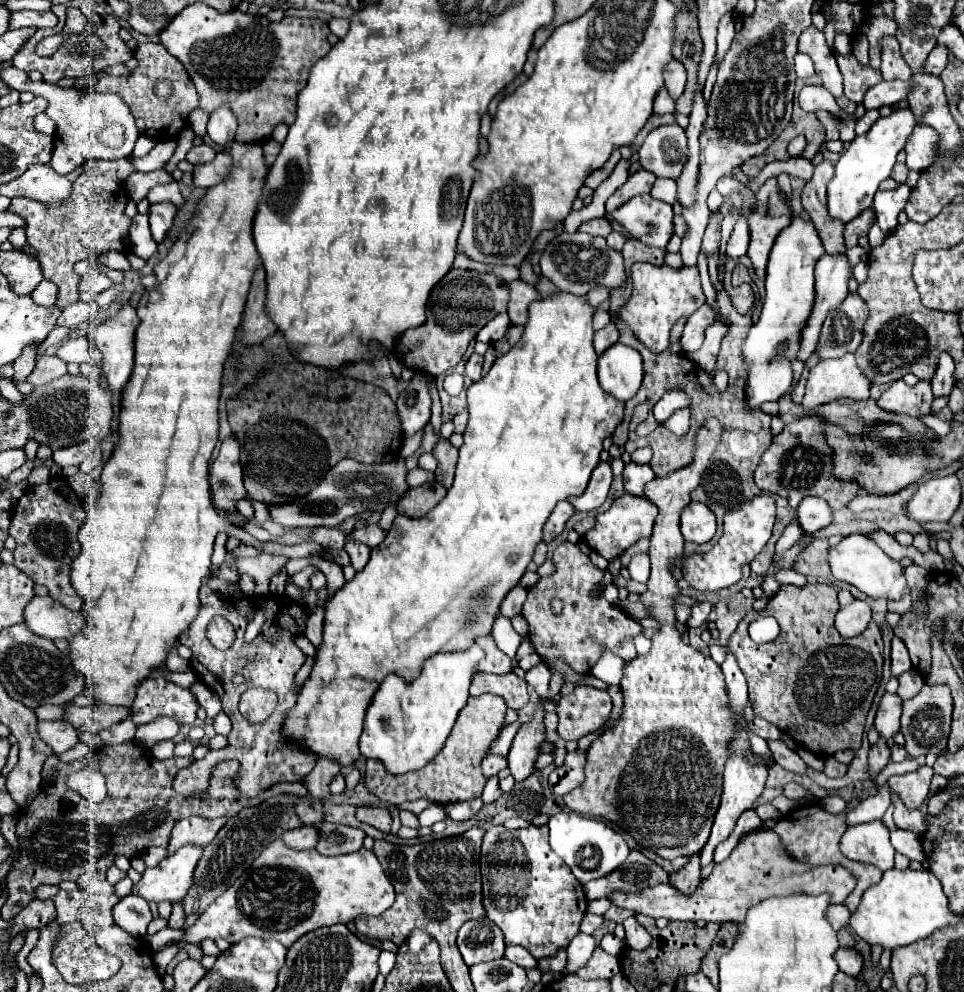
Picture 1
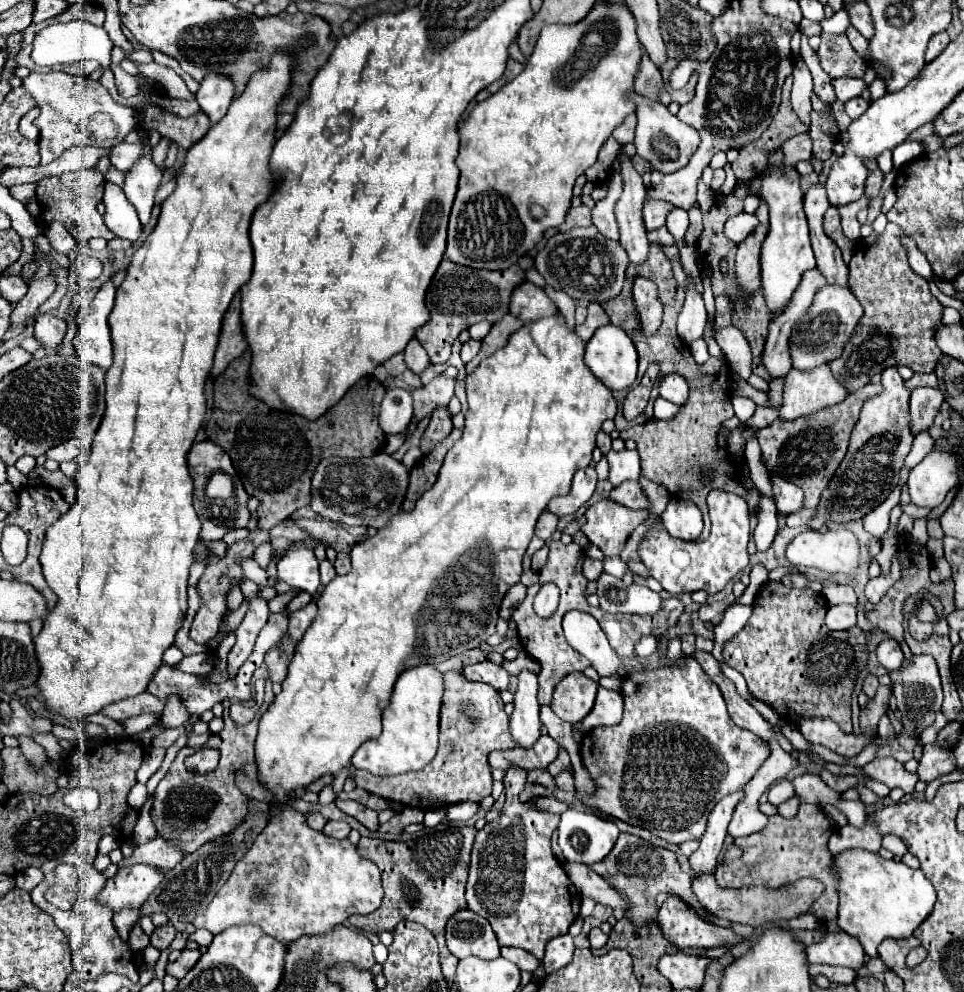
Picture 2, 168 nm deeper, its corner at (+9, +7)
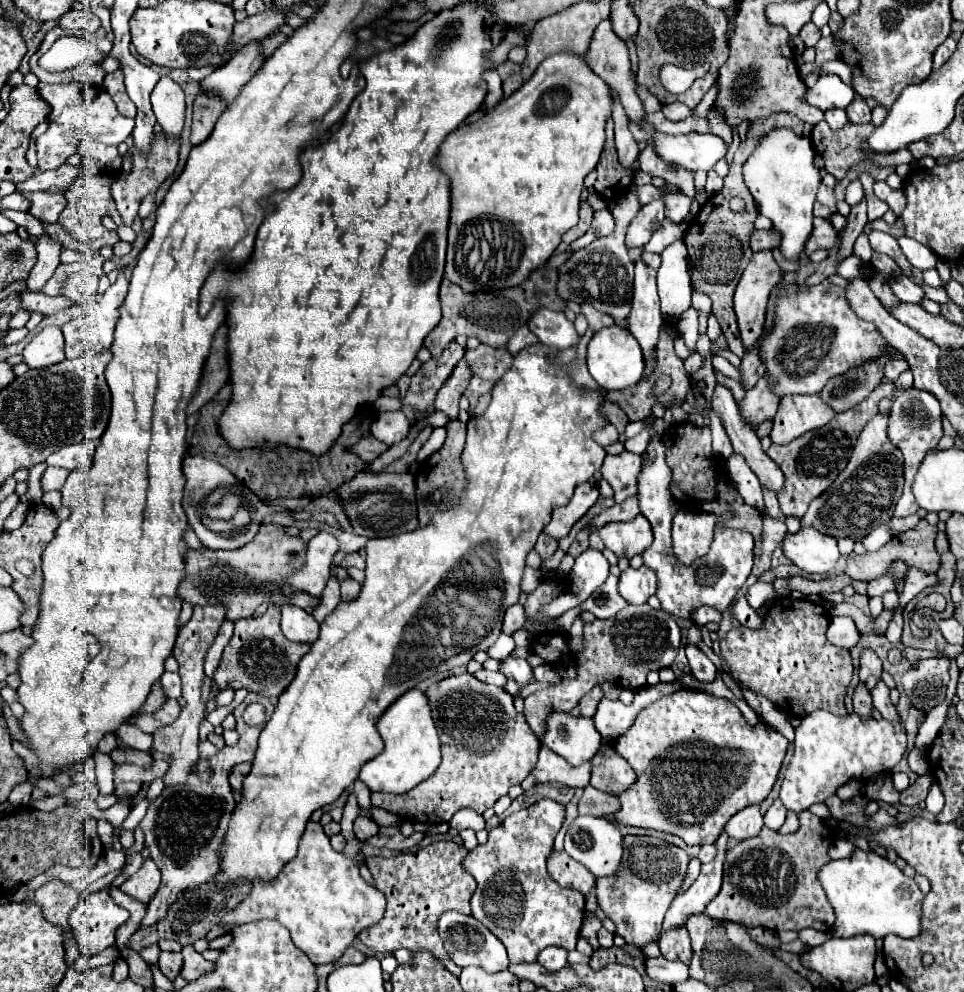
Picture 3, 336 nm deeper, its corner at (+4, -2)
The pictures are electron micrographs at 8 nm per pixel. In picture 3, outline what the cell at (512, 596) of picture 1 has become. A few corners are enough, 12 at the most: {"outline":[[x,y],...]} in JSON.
{"outline":[[514,604],[504,614],[502,632],[514,634],[526,622],[526,612]]}

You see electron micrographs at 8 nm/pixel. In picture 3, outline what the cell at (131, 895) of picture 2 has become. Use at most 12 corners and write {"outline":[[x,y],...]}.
{"outline":[[108,890],[82,894],[68,914],[80,956],[114,946],[128,910]]}

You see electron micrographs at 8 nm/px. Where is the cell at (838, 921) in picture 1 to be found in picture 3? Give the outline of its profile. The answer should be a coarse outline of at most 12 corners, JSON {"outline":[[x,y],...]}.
{"outline":[[804,928],[798,938],[808,946],[824,944],[826,934],[814,928]]}

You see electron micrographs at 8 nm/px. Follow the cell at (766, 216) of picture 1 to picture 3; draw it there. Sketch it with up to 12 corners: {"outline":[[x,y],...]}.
{"outline":[[754,252],[734,312],[744,348],[764,332],[768,296],[782,280],[772,252]]}

